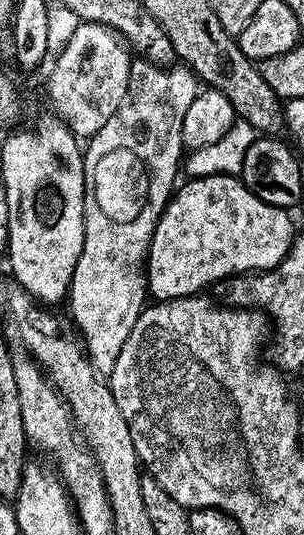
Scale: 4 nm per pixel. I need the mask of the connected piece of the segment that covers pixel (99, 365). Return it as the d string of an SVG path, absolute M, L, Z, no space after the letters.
M144 59L132 60L131 70L129 71L127 97L121 103L121 107L117 107L117 111L109 119L109 123L105 123L105 127L101 127L101 131L94 133L85 145L83 155L83 178L85 179L85 203L83 204L85 243L81 243L81 255L77 259L77 267L71 276L71 287L67 290L66 300L68 302L71 301L71 314L69 314L69 317L82 340L83 348L87 351L87 358L90 359L91 366L95 368L95 372L100 375L110 375L113 371L113 363L117 361L117 355L121 355L121 347L125 343L129 331L133 331L133 323L137 323L137 319L143 313L145 302L149 297L144 273L147 248L151 245L151 236L157 227L159 216L163 214L163 208L167 206L167 202L173 196L173 190L177 185L175 176L181 173L181 160L185 155L185 148L182 145L181 137L182 123L185 118L185 111L193 103L197 94L197 78L187 67L175 68L155 65L153 62Z

